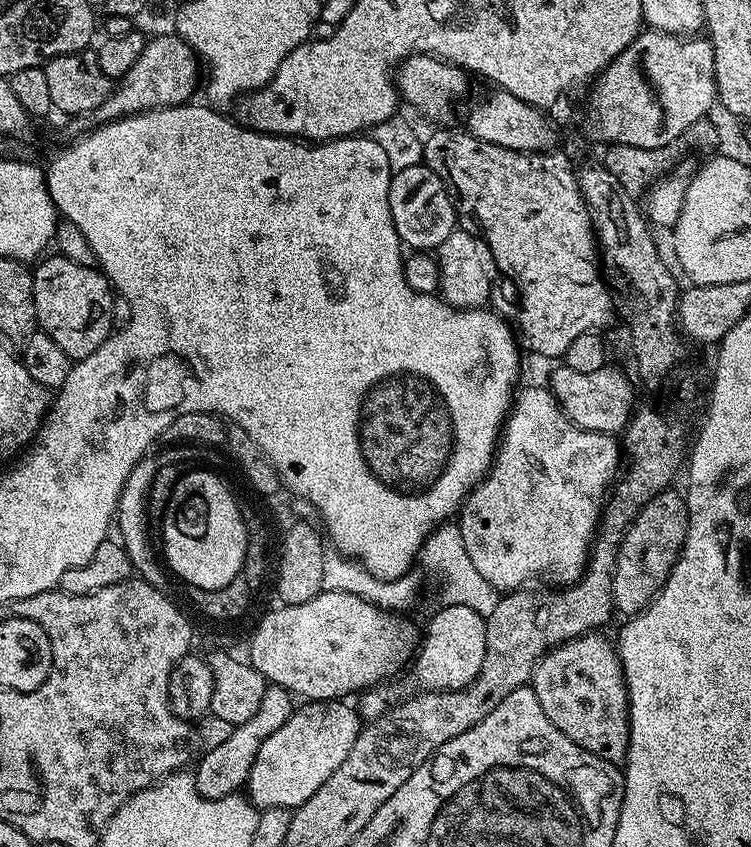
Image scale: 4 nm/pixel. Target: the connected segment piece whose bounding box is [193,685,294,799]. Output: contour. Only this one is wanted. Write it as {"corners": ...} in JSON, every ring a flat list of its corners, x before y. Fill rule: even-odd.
{"corners":[[269,685,262,696,257,713,249,721,235,725,229,738,219,746,207,749,193,775,197,792,206,799,220,799,241,791,246,785,262,742,286,723,294,711,291,693,276,685]]}

